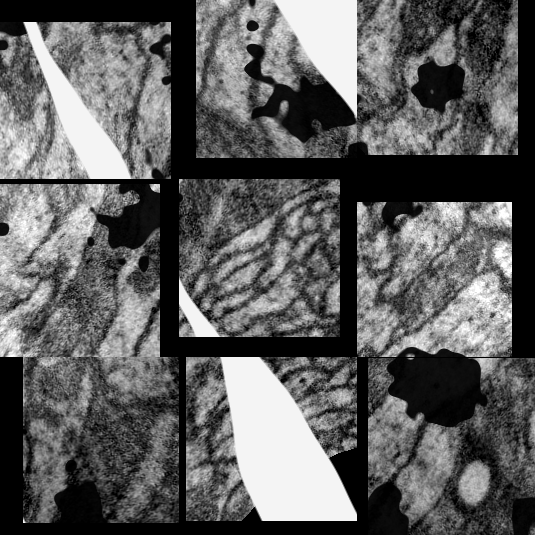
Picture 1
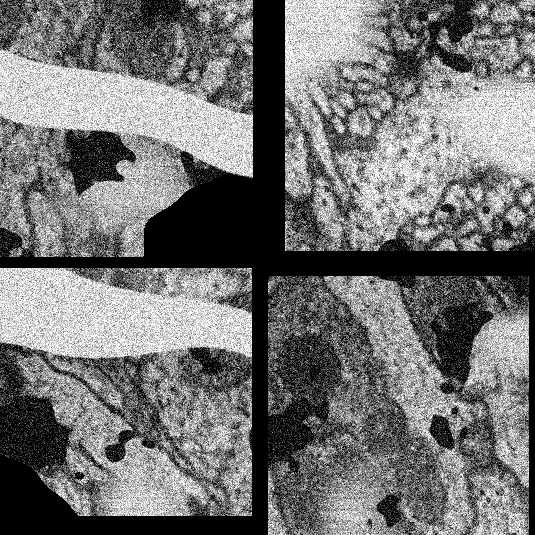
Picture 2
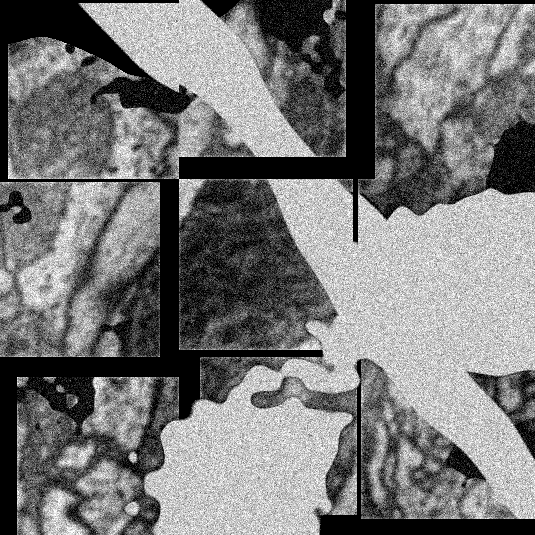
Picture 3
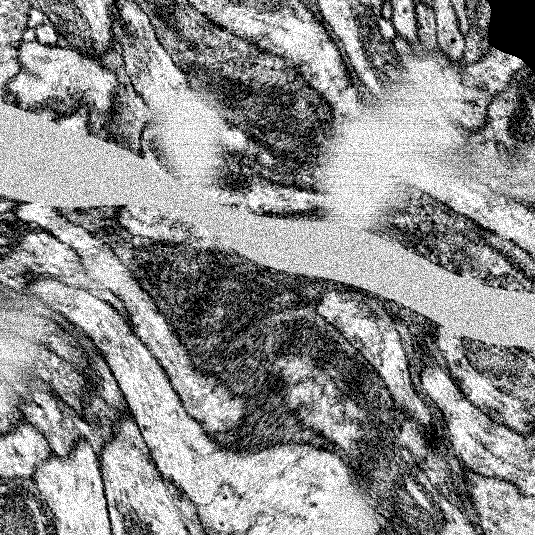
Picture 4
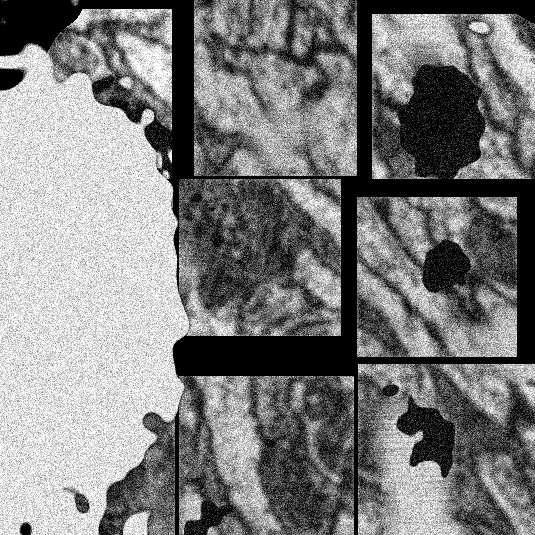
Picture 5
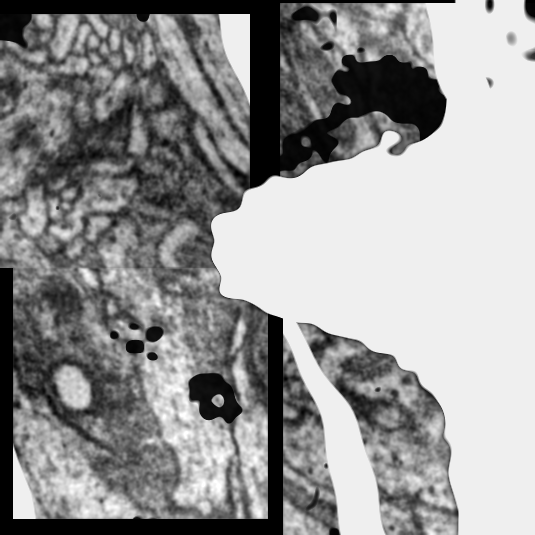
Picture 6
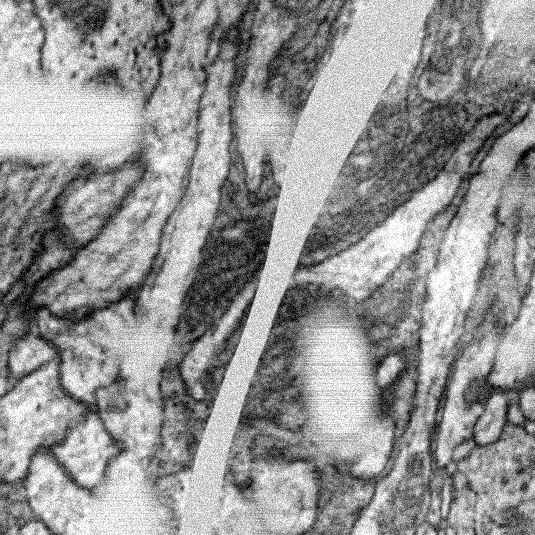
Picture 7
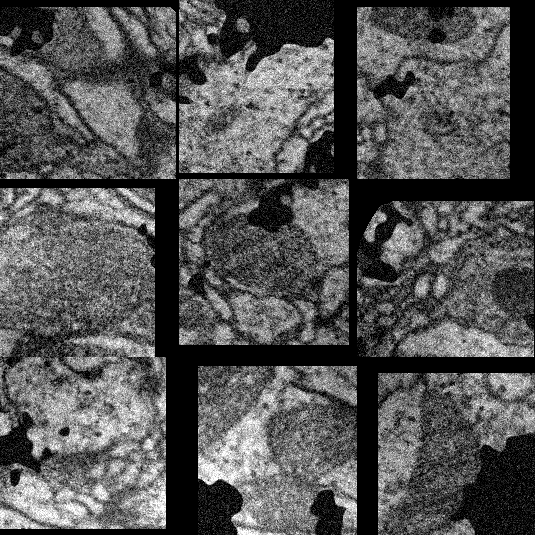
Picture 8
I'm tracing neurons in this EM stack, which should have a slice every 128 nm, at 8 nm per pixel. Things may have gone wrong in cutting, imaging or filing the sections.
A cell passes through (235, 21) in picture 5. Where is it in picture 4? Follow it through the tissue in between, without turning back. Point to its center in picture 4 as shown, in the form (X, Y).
(45, 73)

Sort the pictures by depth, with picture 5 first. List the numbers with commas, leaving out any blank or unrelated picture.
5, 7, 4, 3, 1, 6, 2, 8

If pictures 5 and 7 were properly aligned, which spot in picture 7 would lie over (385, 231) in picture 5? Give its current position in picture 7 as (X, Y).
(146, 185)

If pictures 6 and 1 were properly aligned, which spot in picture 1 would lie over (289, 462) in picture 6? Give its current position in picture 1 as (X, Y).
(64, 435)

